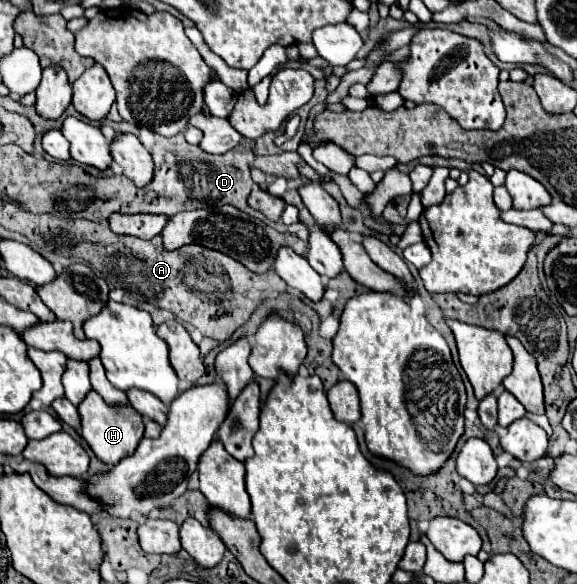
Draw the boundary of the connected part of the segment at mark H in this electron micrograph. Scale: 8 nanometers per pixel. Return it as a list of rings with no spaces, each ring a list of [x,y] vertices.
[[[90,390],[90,394],[82,400],[82,404],[78,406],[78,412],[82,420],[82,438],[88,442],[96,458],[102,460],[106,466],[114,466],[118,460],[132,454],[138,442],[142,440],[142,434],[144,434],[142,416],[136,410],[130,410],[130,414],[118,414],[118,410],[110,410],[110,406],[106,406],[102,398],[94,394],[94,390]]]

